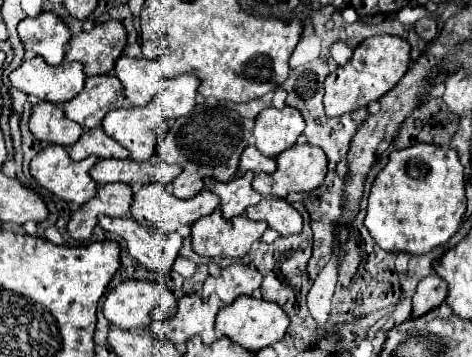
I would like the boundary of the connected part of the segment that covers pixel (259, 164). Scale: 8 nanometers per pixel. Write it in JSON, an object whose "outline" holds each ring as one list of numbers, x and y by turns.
{"outline":[[246,147,242,157,240,157,240,167,238,167,242,173,246,171,254,171,254,173,274,173,276,171,276,161,274,159,268,159,264,157,256,147]]}

